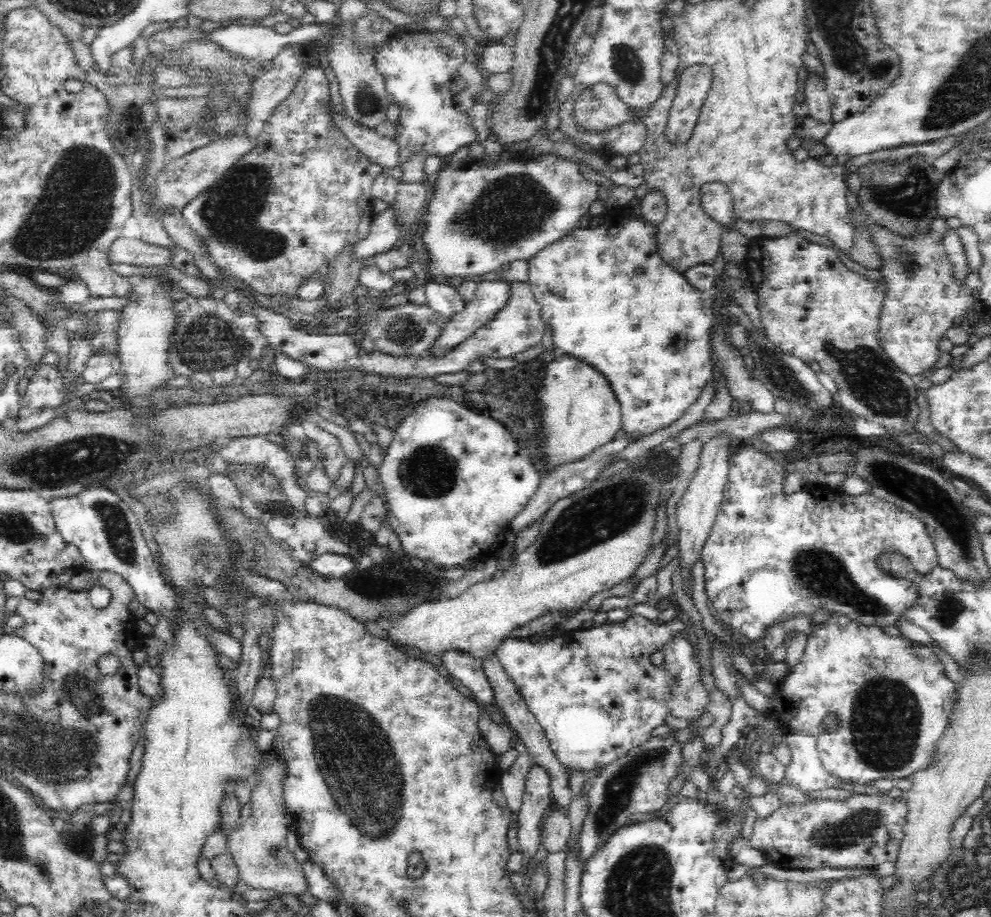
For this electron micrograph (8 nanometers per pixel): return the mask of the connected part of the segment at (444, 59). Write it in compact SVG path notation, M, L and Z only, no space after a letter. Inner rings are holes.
M444 31L405 33L403 36L395 36L386 43L376 54L375 61L378 72L385 81L385 90L388 100L392 104L398 104L400 113L396 124L396 133L392 141L398 145L398 158L396 164L402 166L414 153L422 153L428 156L439 156L446 161L453 152L462 146L476 140L476 132L470 125L466 112L458 111L455 107L454 97L450 93L452 79L459 72L459 66L464 62L466 48L463 39L458 33L445 33ZM444 49L450 50L450 55L444 54Z

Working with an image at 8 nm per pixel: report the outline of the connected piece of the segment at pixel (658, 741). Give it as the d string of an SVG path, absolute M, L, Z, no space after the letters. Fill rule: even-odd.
M650 737L644 744L633 748L627 756L620 757L608 764L600 777L595 778L592 789L587 794L589 809L583 821L579 842L577 844L578 863L581 872L586 861L597 851L597 848L619 828L630 823L634 814L644 814L660 810L667 801L670 780L673 780L682 763L681 744L674 737Z

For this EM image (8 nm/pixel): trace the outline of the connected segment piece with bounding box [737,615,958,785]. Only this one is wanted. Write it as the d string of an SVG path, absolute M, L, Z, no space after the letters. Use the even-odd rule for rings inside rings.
M846 615L834 616L834 622L828 622L824 628L814 628L807 638L804 655L780 680L774 693L763 694L740 678L737 686L751 708L775 720L785 734L815 737L816 750L826 772L842 782L851 781L856 785L868 785L884 778L906 779L934 766L938 760L935 746L949 727L954 704L958 702L955 684L946 677L944 665L931 647L904 636L887 635L878 627L859 625ZM830 712L840 717L835 733L820 729L822 718Z

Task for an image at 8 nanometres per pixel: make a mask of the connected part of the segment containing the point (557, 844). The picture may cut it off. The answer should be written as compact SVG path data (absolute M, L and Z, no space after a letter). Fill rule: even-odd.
M551 807L541 824L541 843L546 852L557 853L564 849L571 834L571 823L566 812Z

